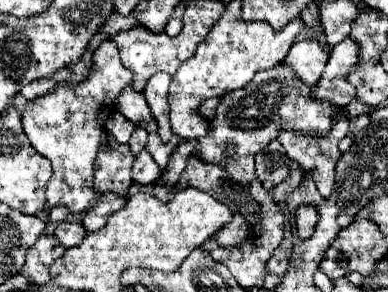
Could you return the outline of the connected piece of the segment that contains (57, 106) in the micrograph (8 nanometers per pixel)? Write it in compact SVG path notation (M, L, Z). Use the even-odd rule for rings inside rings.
M104 40L92 54L88 76L78 82L78 86L58 84L54 92L28 102L22 112L24 132L34 150L52 162L52 178L46 188L48 208L64 204L70 212L86 212L92 206L92 170L104 122L116 112L116 98L120 92L132 86L132 76L134 74L122 66L116 44L112 40Z

